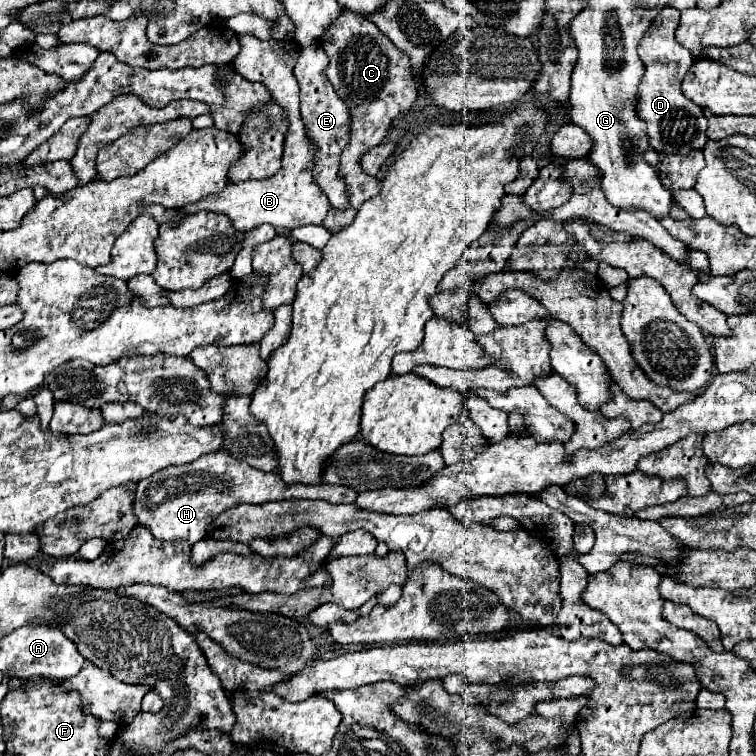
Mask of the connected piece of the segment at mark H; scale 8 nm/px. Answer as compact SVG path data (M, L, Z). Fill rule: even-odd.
M218 451L200 457L190 465L162 469L154 473L154 477L142 479L138 483L134 511L138 521L142 525L148 525L154 537L196 543L206 537L210 523L222 511L238 503L266 503L282 499L324 499L328 503L354 503L356 497L356 491L348 491L348 487L340 485L286 485L278 473L264 473L256 467L250 467L246 461L234 459L226 451Z

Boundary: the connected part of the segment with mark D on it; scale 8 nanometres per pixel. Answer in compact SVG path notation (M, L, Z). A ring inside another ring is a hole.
M666 7L662 13L652 21L652 25L646 29L638 43L638 57L644 63L644 77L638 85L636 95L636 113L640 119L648 123L648 143L658 153L670 155L670 153L690 153L694 149L702 149L708 141L706 137L706 117L702 115L702 107L694 105L684 93L682 93L682 79L690 65L694 63L694 57L690 57L690 51L684 49L674 33L680 25L680 11Z

